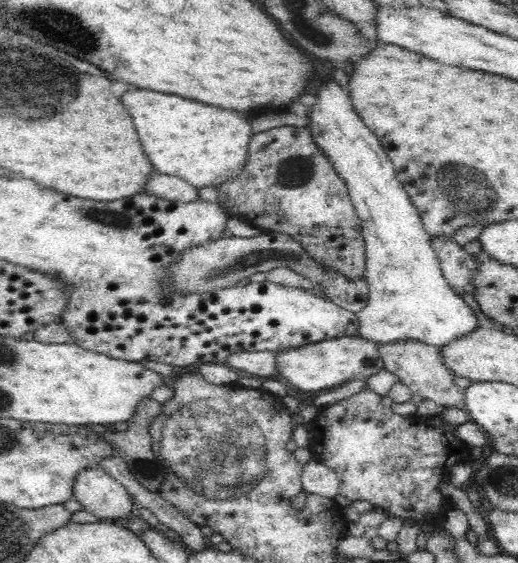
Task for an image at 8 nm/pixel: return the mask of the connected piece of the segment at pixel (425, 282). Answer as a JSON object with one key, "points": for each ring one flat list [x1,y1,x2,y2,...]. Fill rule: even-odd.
{"points":[[322,81,314,95,315,102,307,113,310,136,344,180,351,202,360,218,365,241,365,280,369,292,365,308,357,313,359,326,356,336,376,344,418,341,440,348,468,335,481,324,463,297,476,297,472,279,480,267,478,261,481,258,468,253,454,238,431,236,424,229,416,206,397,178,392,160,378,137,355,112,347,90,340,87,336,81]]}

